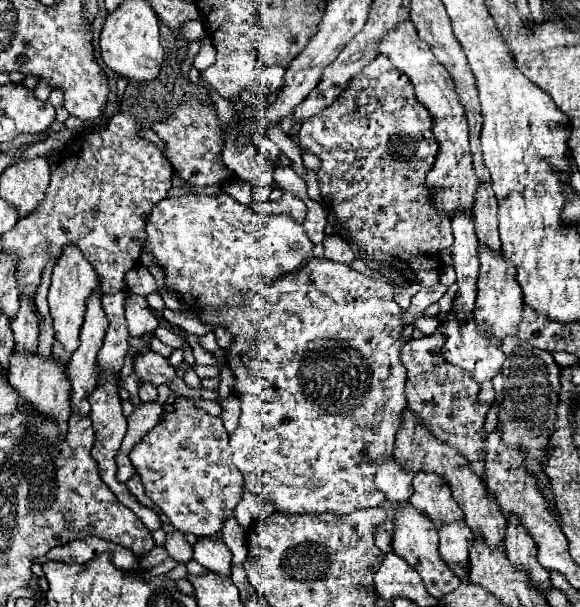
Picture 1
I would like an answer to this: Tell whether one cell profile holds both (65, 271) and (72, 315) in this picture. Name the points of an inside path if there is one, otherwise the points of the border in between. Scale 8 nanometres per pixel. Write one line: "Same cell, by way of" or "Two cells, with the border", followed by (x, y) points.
Same cell, by way of (70, 293)

